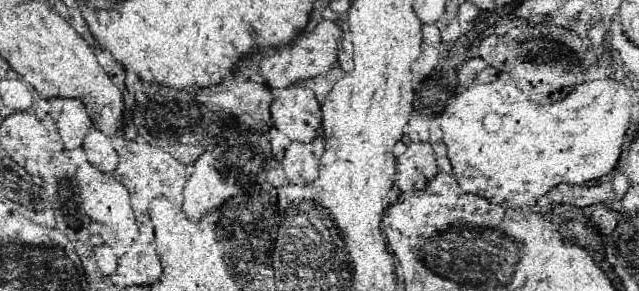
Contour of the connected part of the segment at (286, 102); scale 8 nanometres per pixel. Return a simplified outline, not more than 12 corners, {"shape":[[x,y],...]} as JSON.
{"shape":[[305,85],[279,91],[275,127],[291,141],[319,131],[319,103]]}

